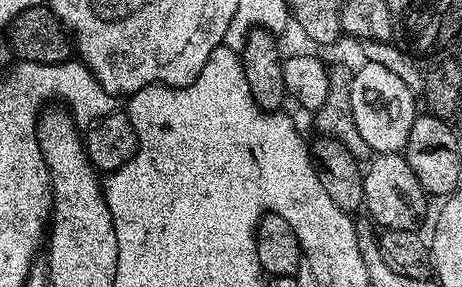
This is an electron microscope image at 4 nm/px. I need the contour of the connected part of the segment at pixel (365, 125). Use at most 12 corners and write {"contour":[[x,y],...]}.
{"contour":[[380,64],[353,73],[350,108],[373,155],[399,154],[417,95]]}

